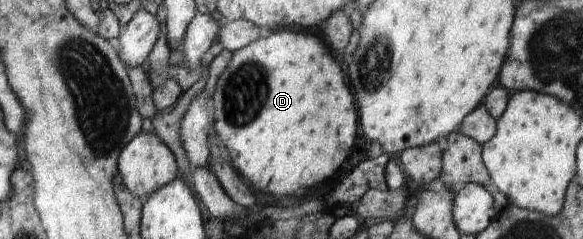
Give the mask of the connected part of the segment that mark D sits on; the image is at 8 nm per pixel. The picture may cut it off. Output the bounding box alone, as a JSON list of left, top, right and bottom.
[212,30,358,196]

